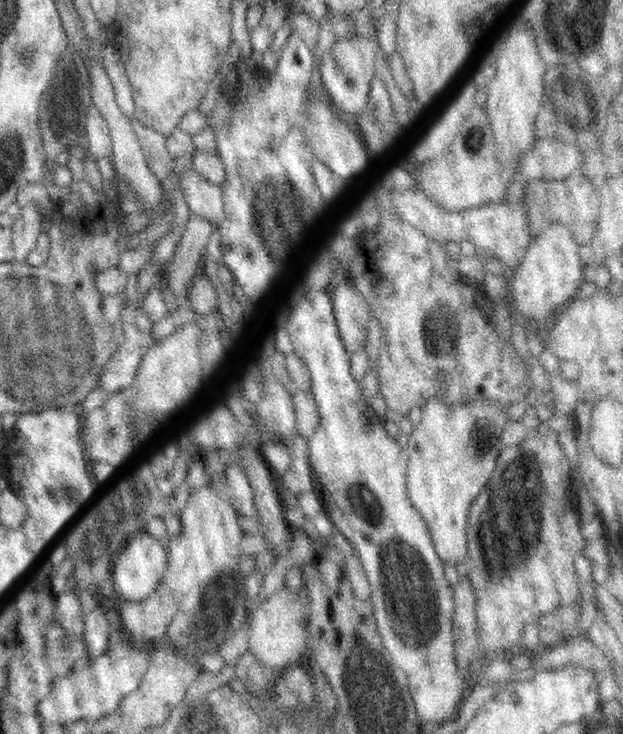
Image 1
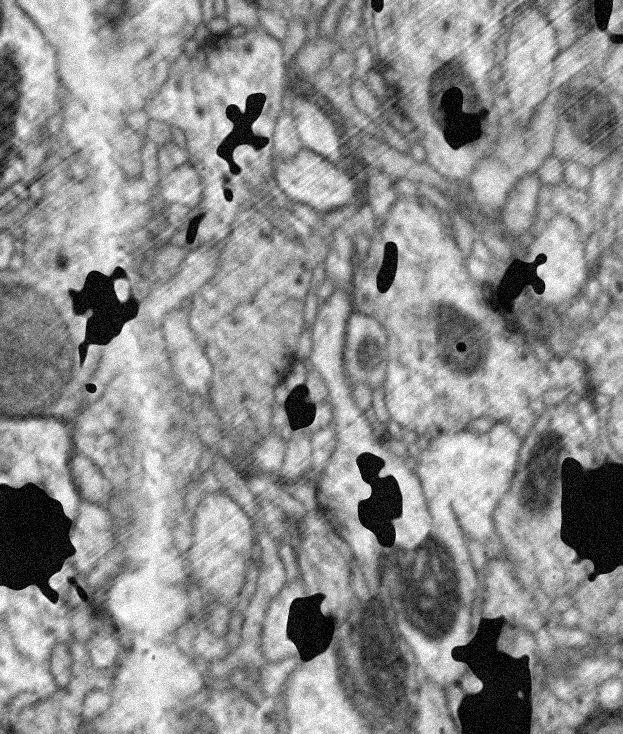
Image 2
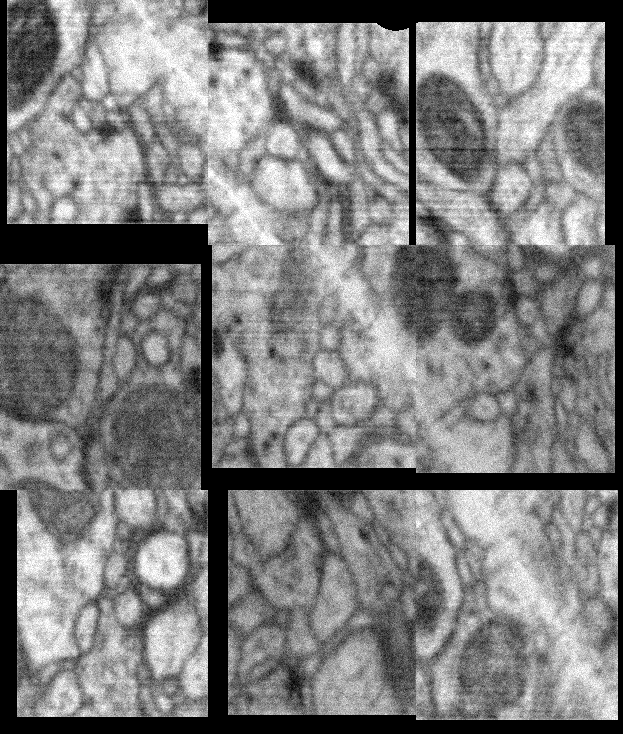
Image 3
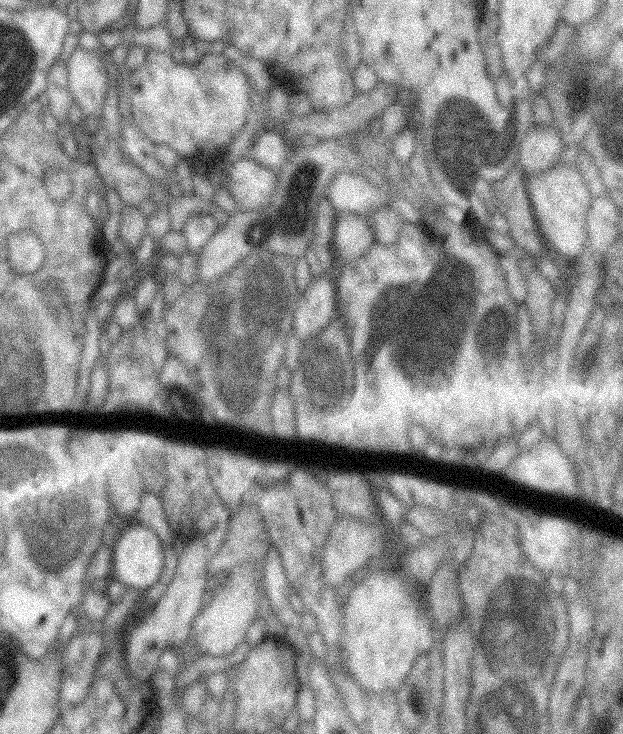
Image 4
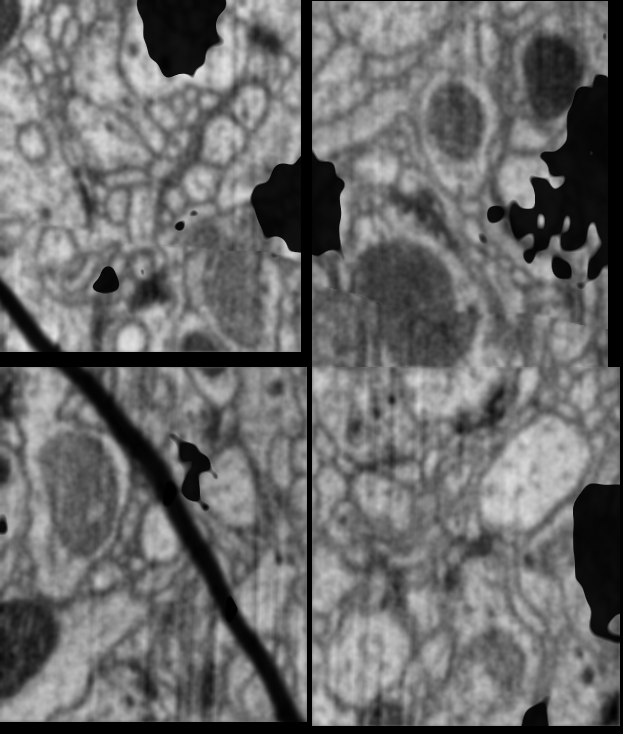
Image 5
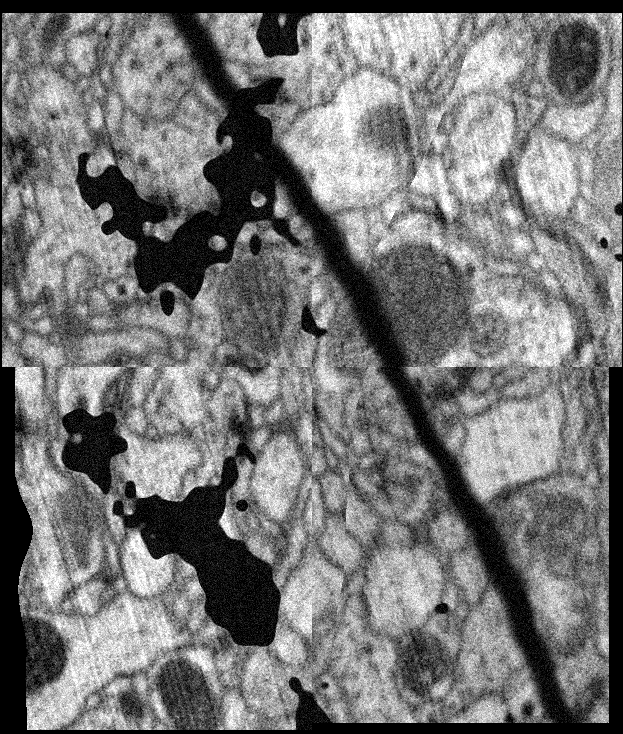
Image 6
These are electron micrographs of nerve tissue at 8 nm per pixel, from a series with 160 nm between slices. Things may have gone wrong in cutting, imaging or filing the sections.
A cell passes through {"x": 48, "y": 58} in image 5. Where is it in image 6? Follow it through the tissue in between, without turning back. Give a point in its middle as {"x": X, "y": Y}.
{"x": 81, "y": 50}

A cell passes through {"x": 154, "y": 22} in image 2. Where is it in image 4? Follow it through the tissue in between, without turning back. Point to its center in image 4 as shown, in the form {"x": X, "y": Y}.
{"x": 86, "y": 77}

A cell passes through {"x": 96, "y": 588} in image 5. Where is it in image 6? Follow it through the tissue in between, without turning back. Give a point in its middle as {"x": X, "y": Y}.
{"x": 88, "y": 596}

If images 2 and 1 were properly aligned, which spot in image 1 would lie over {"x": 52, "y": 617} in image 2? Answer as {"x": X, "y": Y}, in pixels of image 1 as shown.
{"x": 43, "y": 580}

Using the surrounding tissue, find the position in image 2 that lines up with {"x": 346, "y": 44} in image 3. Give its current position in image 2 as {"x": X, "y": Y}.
{"x": 350, "y": 31}

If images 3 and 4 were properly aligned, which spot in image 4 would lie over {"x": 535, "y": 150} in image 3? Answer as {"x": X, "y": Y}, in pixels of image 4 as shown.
{"x": 558, "y": 134}

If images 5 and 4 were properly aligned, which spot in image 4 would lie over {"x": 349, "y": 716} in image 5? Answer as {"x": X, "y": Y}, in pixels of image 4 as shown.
{"x": 384, "y": 672}

